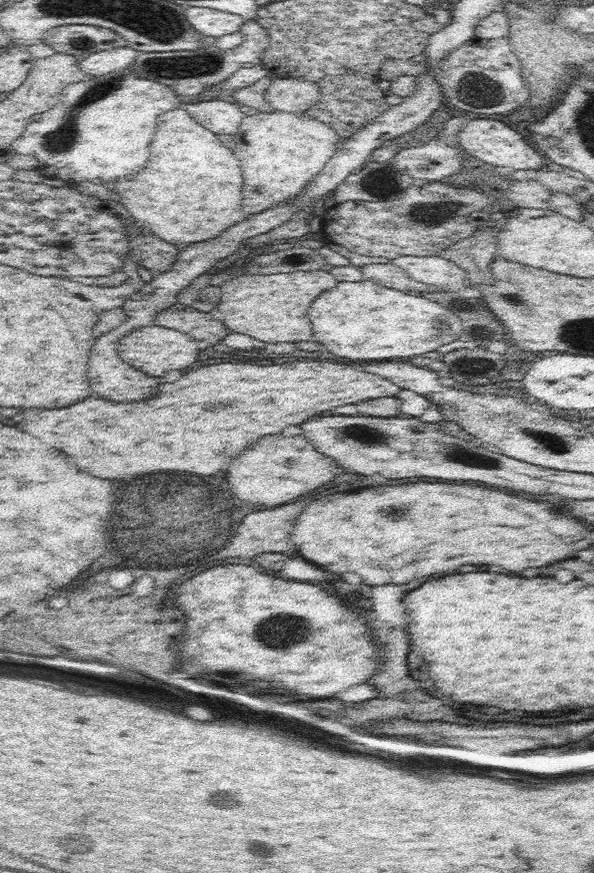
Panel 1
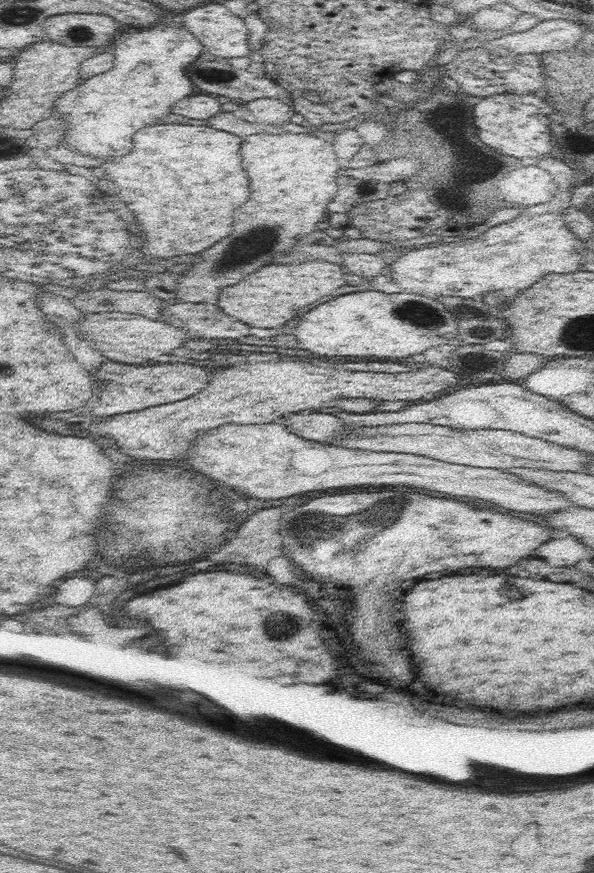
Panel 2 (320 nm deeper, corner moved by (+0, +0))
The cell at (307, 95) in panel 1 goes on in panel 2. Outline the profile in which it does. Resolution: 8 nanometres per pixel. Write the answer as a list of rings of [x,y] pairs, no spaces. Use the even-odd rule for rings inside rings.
[[[260,97],[246,103],[243,123],[282,126],[290,117],[285,103],[276,98]]]

